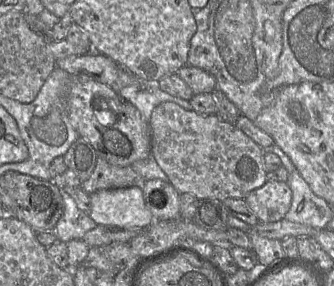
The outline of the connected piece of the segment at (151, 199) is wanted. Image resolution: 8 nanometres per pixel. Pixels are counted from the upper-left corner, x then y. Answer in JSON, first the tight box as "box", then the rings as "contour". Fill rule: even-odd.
{"box":[142,180,180,220],"contour":[[[146,180],[142,188],[147,208],[154,220],[170,220],[180,217],[180,193],[169,181]]]}

